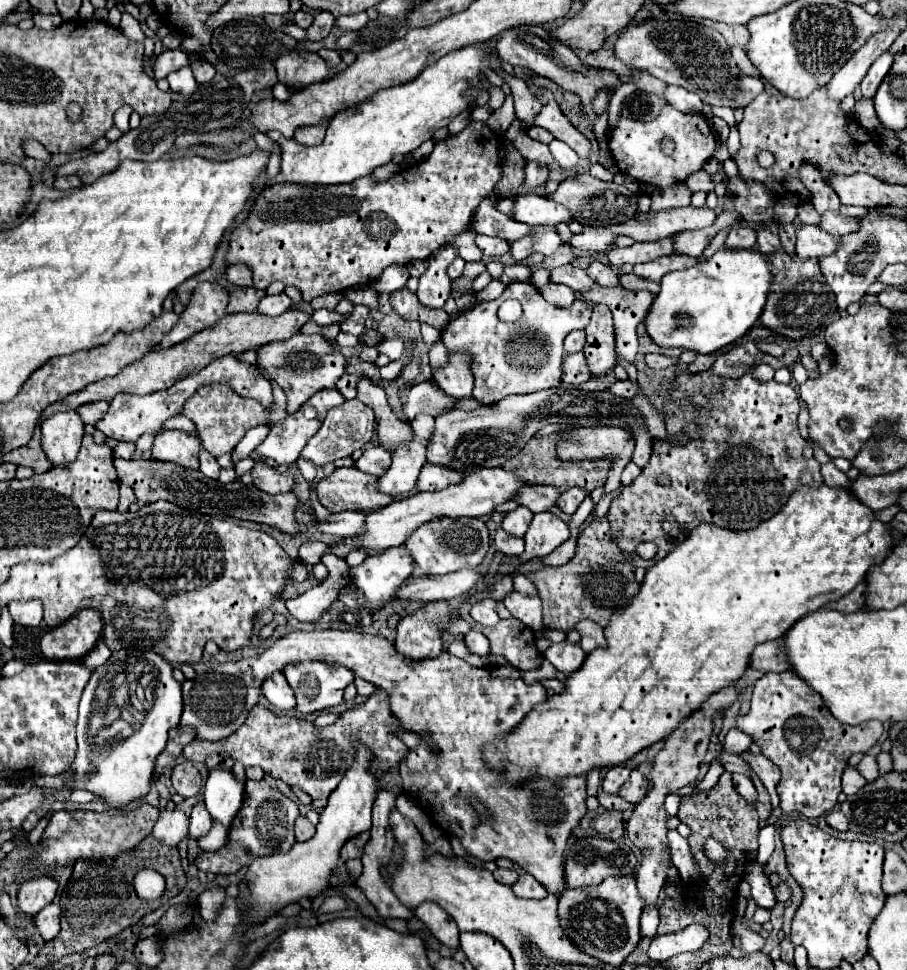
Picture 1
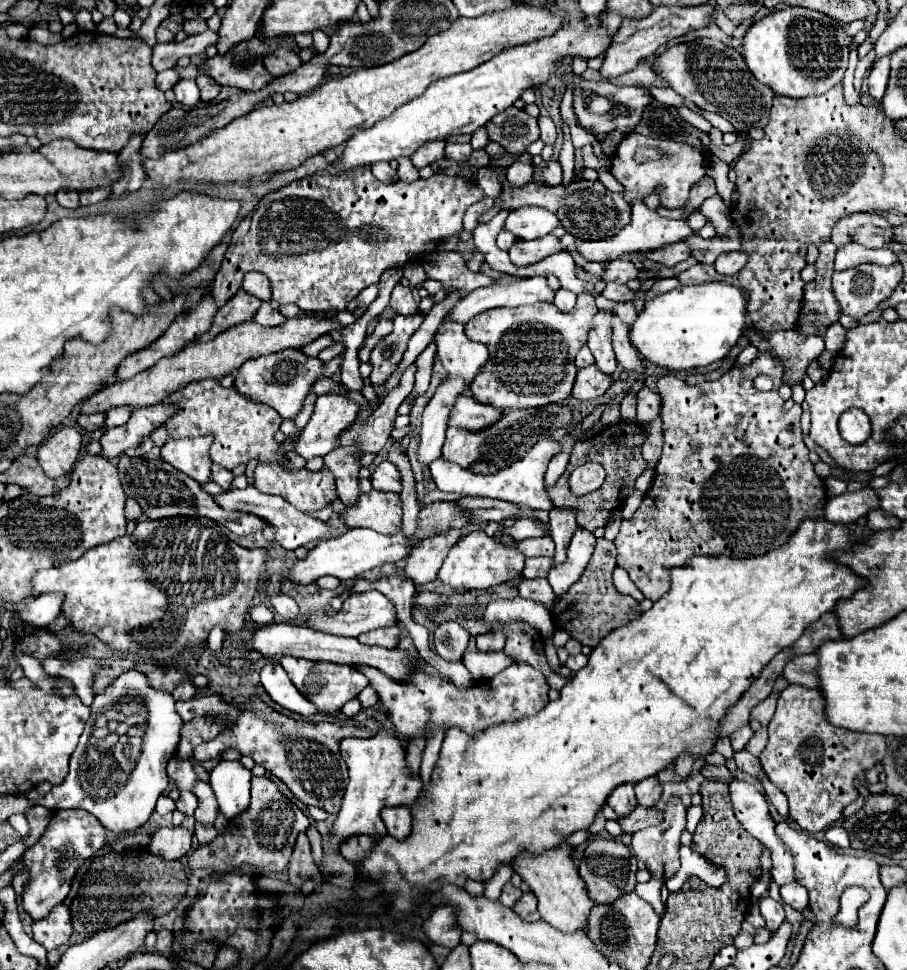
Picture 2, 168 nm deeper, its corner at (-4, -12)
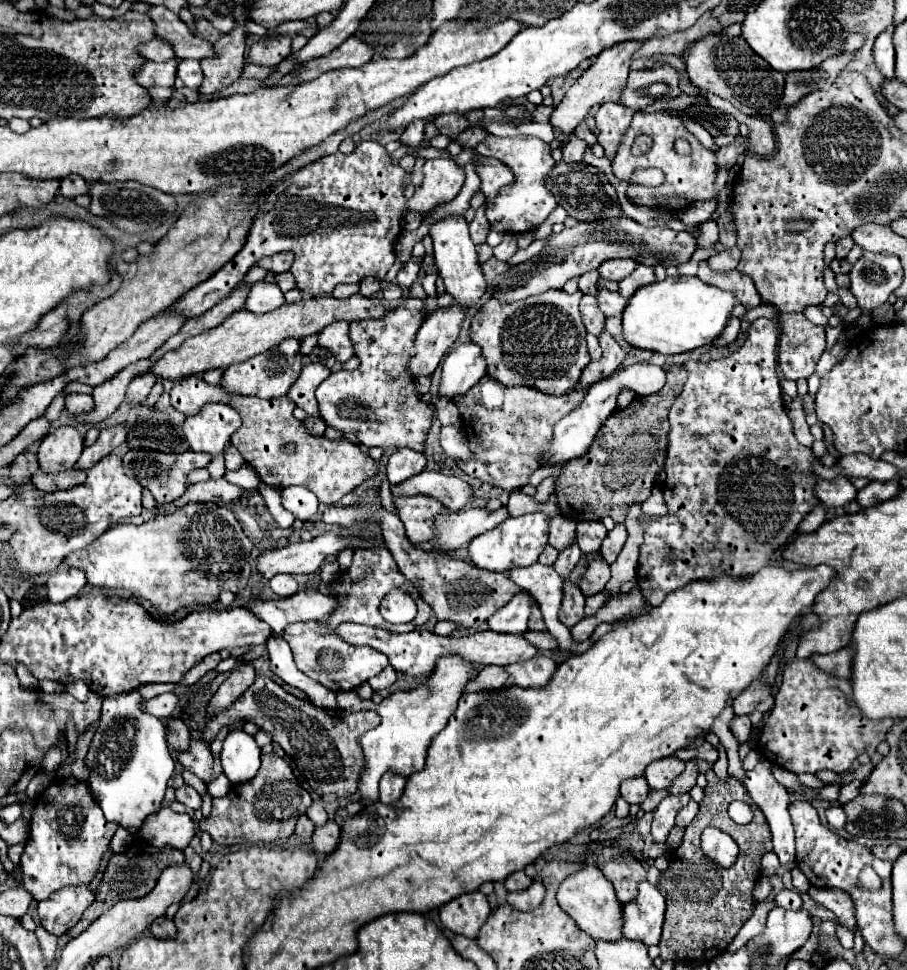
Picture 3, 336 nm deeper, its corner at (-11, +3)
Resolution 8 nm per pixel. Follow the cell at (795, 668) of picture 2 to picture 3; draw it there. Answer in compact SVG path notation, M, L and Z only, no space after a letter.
M843 647L839 651L833 651L833 653L813 653L809 655L809 659L825 673L831 673L835 677L845 677L849 679L851 677L851 653L853 649L851 647Z

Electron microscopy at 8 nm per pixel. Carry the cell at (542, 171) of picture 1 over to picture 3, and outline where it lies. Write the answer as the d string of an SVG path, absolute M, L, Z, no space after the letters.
M571 135L569 141L561 147L563 151L563 161L571 161L571 163L579 163L583 153L587 149L587 143L583 139L579 139L577 135Z

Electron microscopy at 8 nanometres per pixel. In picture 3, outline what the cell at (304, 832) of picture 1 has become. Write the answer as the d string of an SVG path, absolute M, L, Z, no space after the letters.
M307 815L299 817L297 821L297 829L295 829L295 837L303 843L303 845L311 845L311 835L315 831L315 825L311 823L311 819Z

